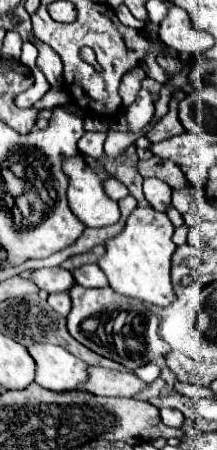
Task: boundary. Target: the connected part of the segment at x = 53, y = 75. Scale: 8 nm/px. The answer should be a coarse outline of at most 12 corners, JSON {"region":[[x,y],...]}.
{"region":[[31,40],[39,50],[37,68],[51,86],[61,88],[61,58],[41,42]]}

